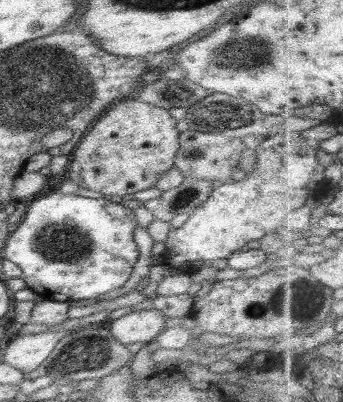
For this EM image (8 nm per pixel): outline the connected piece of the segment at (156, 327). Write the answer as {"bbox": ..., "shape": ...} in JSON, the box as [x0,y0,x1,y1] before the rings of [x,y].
{"bbox":[110,309,166,347],"shape":[[[155,309],[133,311],[112,321],[110,331],[115,340],[129,347],[138,342],[148,344],[162,332],[166,320],[164,313]]]}

